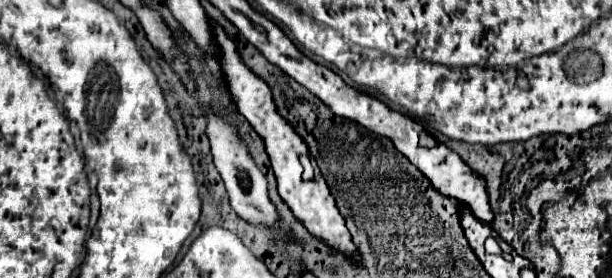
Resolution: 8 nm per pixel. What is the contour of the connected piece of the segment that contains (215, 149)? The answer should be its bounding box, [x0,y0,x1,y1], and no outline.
[206,114,278,228]

